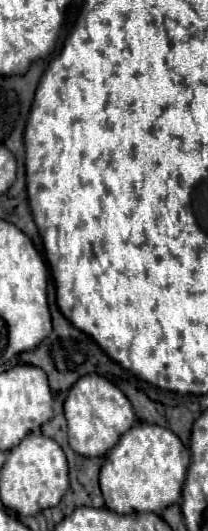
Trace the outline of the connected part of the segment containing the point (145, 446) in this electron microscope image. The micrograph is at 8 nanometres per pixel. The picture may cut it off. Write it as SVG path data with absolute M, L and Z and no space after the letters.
M147 422L131 426L107 452L105 464L101 466L99 484L105 498L105 506L117 514L161 514L163 508L179 502L189 458L189 450L169 428Z

